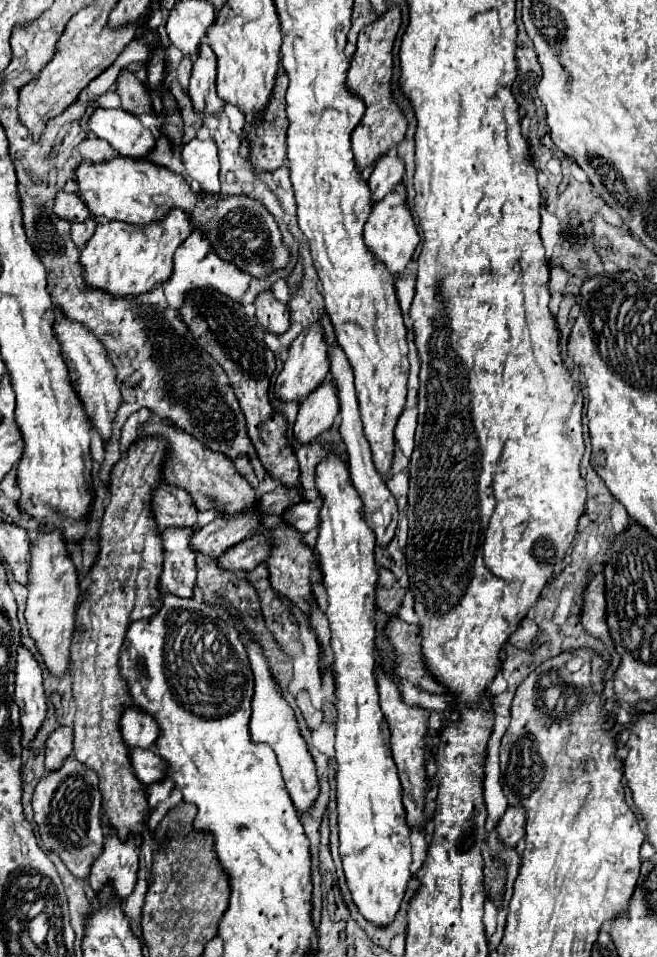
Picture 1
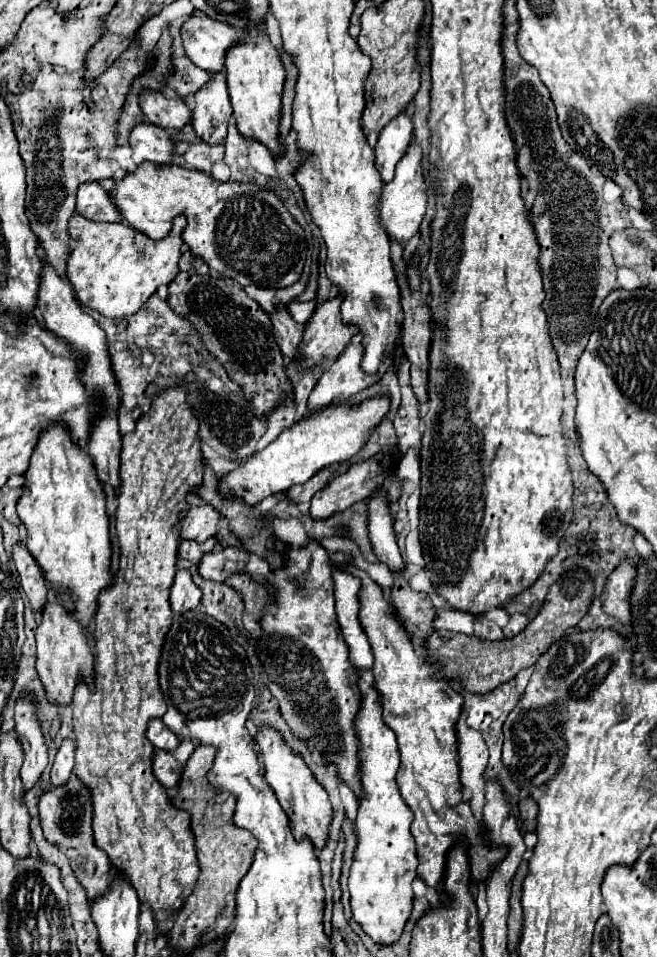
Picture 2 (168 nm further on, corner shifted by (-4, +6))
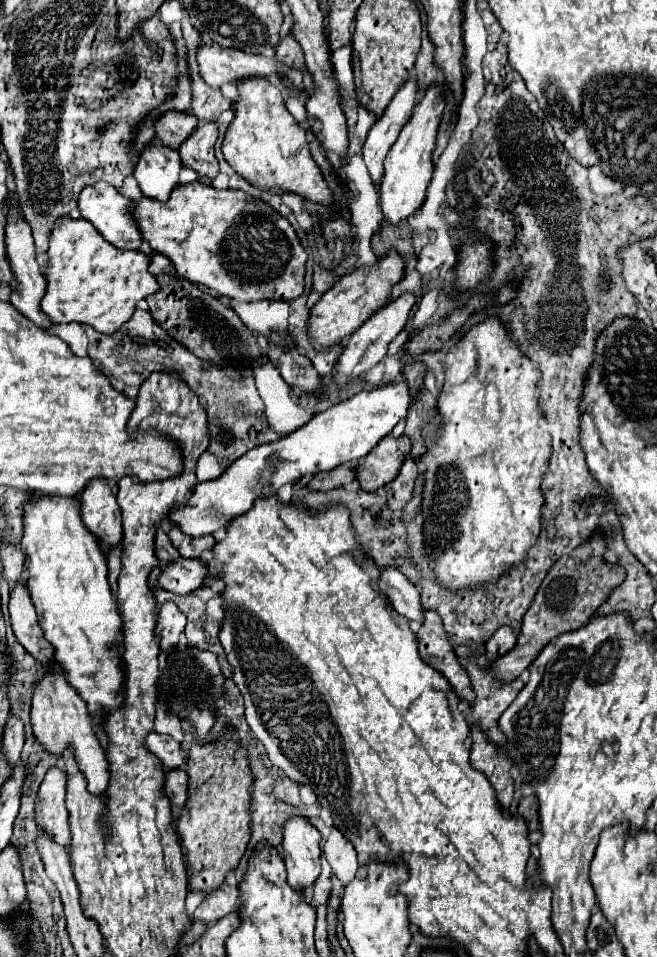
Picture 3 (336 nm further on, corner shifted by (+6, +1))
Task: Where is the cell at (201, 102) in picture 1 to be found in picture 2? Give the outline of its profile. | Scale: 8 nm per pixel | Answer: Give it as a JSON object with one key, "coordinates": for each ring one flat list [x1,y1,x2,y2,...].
{"coordinates":[[217,71,211,79,195,93,193,129,207,143,221,143,227,135,231,117,231,103,225,85,225,73]]}

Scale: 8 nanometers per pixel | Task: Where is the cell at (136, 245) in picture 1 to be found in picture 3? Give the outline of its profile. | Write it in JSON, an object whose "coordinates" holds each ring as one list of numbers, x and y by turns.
{"coordinates":[[61,216,59,220,55,220,47,256,49,256,49,260,47,260,47,268,43,272,43,276,47,278,47,290,41,300,41,310,47,314,47,318,53,324,77,322,77,324,93,326,101,334,113,334,125,324,125,320,129,320,129,316,133,314,139,300,143,300,149,294,155,294,159,290,155,276,147,270,149,258,145,254,113,248,113,244,109,244,105,238,101,238,101,234,91,222,83,218,73,220,71,216]]}

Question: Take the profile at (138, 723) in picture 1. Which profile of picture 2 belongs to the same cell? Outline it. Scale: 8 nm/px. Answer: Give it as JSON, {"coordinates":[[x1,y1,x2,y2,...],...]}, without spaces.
{"coordinates":[[161,718,152,719,147,728,147,739,155,745,155,749,171,751,179,745,179,739,167,729]]}

